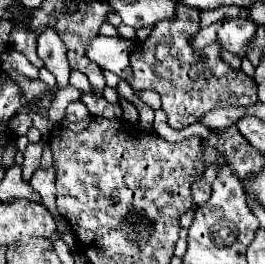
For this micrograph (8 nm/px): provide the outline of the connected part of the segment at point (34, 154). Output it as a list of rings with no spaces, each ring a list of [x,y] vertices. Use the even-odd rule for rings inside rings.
[[[42,141],[36,145],[30,143],[26,153],[24,153],[24,167],[22,167],[22,175],[24,175],[26,183],[30,183],[32,173],[40,167],[40,155],[42,155]]]

